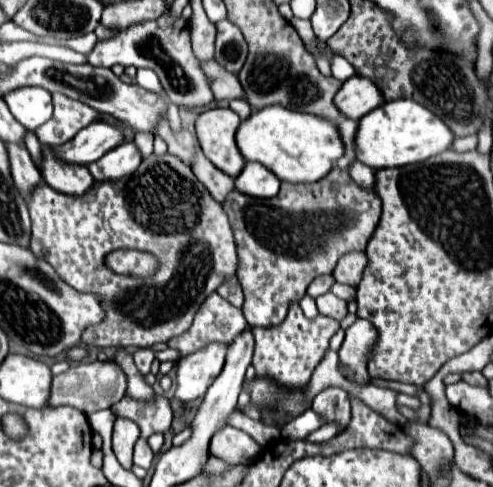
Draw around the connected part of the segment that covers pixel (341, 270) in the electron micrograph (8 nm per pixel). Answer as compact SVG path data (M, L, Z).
M351 252L349 256L341 256L341 260L337 262L337 268L335 268L333 276L341 284L357 286L361 282L363 272L365 272L365 264L367 264L365 252Z

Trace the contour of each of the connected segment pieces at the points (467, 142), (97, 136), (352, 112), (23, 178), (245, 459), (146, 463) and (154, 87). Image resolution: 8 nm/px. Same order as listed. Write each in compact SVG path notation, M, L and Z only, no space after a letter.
M465 136L465 138L459 138L459 148L457 148L457 140L453 142L451 148L453 148L453 150L459 150L459 152L475 150L475 148L477 148L477 136Z
M93 122L83 128L73 140L53 148L61 160L69 164L91 164L99 160L105 152L119 146L123 142L123 134L119 128L107 122Z
M351 76L343 82L333 102L337 104L337 110L341 110L347 118L359 120L383 104L383 94L371 80L363 76Z
M7 144L7 152L9 152L11 176L15 180L15 186L25 198L29 198L29 194L35 190L35 186L39 186L41 174L37 170L37 166L33 164L27 148L21 148L19 144Z
M225 426L213 436L211 454L227 464L253 464L261 454L261 446L243 430Z
M139 438L139 440L135 442L135 452L133 452L133 464L135 464L135 466L141 466L141 468L145 468L145 470L149 470L151 462L153 462L153 452L151 452L151 448L149 448L147 440Z
M138 69L136 83L143 86L143 88L147 88L147 90L151 90L151 92L161 92L163 94L163 88L161 88L161 84L157 80L157 74L151 69Z

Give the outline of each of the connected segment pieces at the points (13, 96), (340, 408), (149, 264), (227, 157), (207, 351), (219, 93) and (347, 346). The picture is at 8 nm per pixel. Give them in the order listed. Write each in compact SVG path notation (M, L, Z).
M17 88L3 96L11 114L27 130L35 130L53 114L51 94L45 88Z
M327 388L319 392L313 400L313 410L327 422L337 422L341 430L349 426L351 402L349 402L349 394L341 388Z
M115 250L107 256L105 262L115 272L133 276L151 276L157 268L157 260L151 254L137 250Z
M211 108L197 116L195 132L203 154L225 174L239 176L245 160L235 144L239 116L231 108Z
M207 344L205 348L183 356L177 362L177 392L175 398L181 402L193 402L201 398L209 384L217 378L225 364L225 344Z
M215 60L203 62L201 68L203 68L205 76L209 76L209 84L215 94L215 100L243 98L243 88L241 88L241 82L237 80L235 74L225 72L225 68L221 68Z
M357 320L347 328L341 348L339 360L352 373L352 382L359 385L369 384L371 377L367 371L369 354L377 342L378 334L369 320Z

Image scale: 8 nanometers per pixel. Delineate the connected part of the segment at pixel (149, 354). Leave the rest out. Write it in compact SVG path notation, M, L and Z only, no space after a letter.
M139 348L139 350L135 350L133 358L135 358L135 364L137 364L139 372L141 372L141 374L149 374L151 362L153 362L153 358L155 358L153 350L151 348Z

